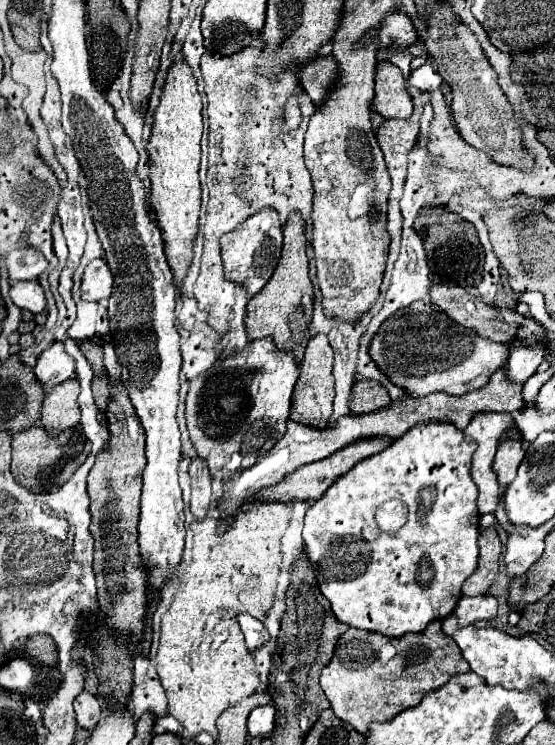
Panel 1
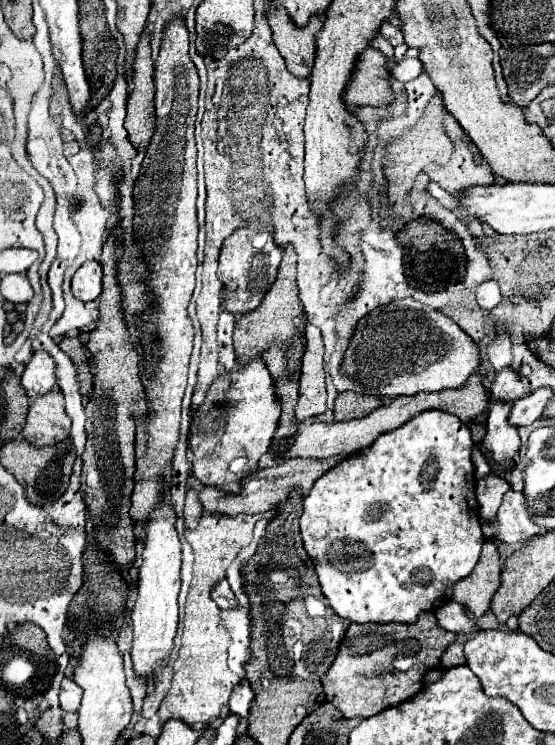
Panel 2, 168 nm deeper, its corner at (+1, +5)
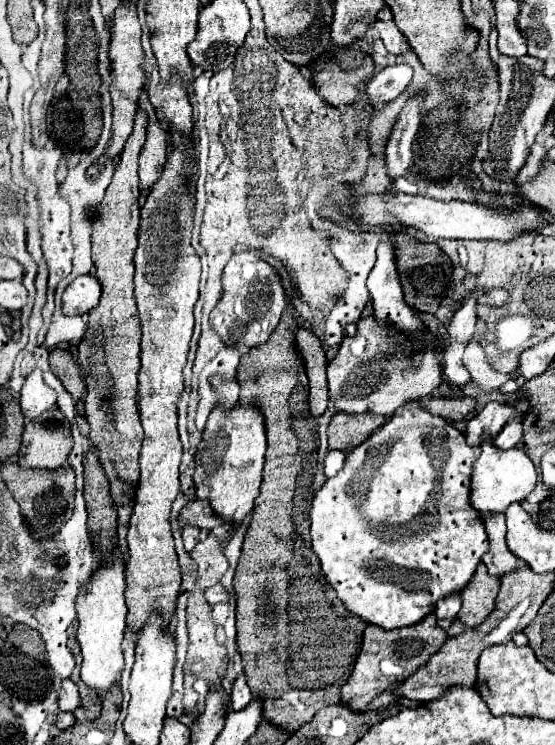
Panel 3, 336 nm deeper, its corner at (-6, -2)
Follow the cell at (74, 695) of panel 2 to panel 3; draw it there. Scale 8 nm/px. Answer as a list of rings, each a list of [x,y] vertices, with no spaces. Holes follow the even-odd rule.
[[[65,680],[59,692],[59,710],[63,712],[75,712],[75,708],[79,706],[79,690],[71,680]]]

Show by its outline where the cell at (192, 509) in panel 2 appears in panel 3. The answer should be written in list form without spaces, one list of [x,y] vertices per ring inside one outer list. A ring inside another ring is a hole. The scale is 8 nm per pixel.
[[[185,526],[185,528],[183,528],[183,542],[185,542],[185,550],[191,552],[191,548],[199,542],[199,528]]]

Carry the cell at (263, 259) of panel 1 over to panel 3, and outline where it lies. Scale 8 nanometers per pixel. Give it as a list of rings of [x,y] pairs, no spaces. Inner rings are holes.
[[[241,250],[231,256],[223,270],[223,296],[211,312],[211,328],[227,346],[245,344],[247,348],[253,348],[269,338],[273,328],[279,324],[285,304],[287,300],[279,272],[265,262],[259,252]]]

